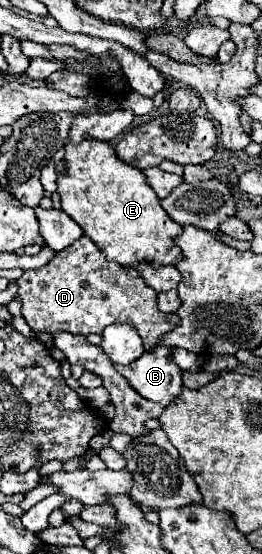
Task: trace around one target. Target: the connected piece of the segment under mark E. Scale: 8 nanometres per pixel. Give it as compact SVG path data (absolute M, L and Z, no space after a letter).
M86 137L82 143L66 143L66 175L58 177L58 193L62 197L62 211L66 211L84 231L86 237L106 255L108 261L116 261L124 267L138 267L140 263L152 263L152 267L176 265L182 259L180 249L174 249L174 239L182 233L182 227L170 217L160 205L156 193L148 187L142 171L118 161L114 147L104 141Z

